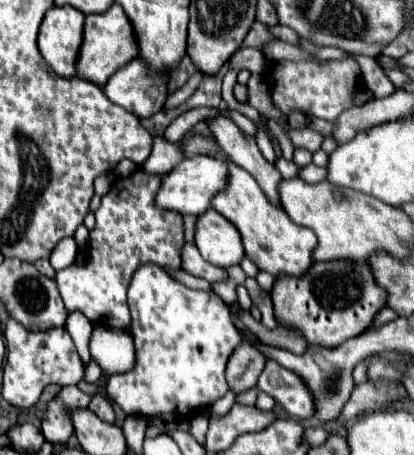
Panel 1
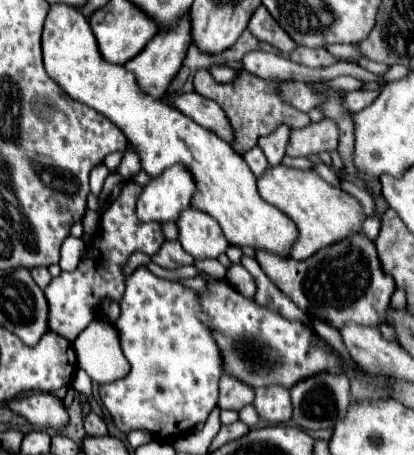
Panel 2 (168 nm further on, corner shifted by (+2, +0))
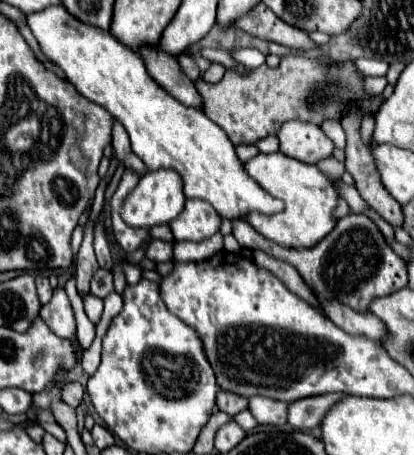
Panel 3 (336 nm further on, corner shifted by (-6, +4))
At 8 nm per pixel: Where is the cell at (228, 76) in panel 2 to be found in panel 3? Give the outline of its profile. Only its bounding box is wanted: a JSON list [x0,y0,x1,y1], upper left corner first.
[202,63,224,83]

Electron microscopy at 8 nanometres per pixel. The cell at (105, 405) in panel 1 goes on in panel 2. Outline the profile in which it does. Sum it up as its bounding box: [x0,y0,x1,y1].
[84,411,106,435]

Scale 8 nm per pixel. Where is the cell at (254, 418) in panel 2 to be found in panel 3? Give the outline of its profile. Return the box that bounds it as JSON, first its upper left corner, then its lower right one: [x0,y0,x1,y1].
[234,409,258,433]

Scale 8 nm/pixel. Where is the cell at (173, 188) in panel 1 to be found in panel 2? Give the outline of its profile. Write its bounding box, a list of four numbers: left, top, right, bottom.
[136,163,196,223]

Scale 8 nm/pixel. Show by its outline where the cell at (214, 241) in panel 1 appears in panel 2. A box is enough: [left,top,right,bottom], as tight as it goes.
[176,207,228,259]

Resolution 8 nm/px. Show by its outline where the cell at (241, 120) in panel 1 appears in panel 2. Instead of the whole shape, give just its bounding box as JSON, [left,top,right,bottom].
[258,125,290,165]

